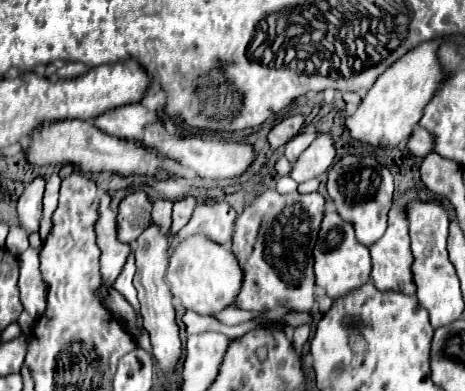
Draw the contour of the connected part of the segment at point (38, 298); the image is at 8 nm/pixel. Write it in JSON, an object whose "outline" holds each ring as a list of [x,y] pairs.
{"outline":[[[28,247],[20,257],[20,295],[22,305],[28,313],[34,313],[34,319],[44,313],[46,307],[46,283],[40,277],[40,259],[38,259],[40,247]]]}

